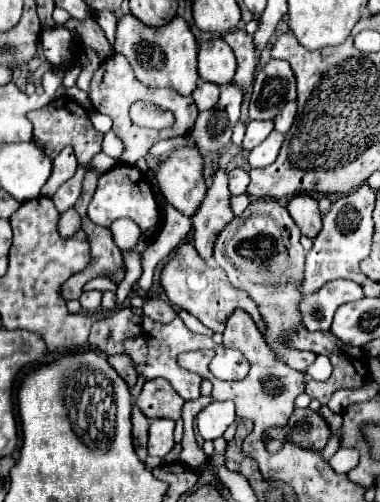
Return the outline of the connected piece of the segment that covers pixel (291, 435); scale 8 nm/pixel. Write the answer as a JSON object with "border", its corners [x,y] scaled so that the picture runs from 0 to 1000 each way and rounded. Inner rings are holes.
{"border":[[[774,815],[763,839],[742,855],[711,855],[711,875],[768,875],[805,894],[847,898],[868,875],[868,851],[842,823],[816,815]]]}

